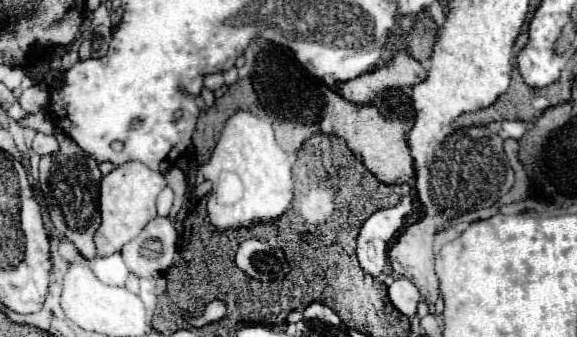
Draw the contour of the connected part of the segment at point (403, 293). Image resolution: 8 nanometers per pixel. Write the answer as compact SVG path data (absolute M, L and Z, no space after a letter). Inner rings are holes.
M398 278L388 286L388 298L396 310L400 310L404 316L412 318L416 314L418 302L420 302L420 292L410 280Z

